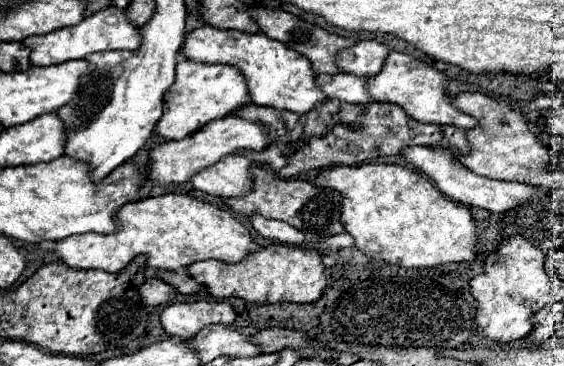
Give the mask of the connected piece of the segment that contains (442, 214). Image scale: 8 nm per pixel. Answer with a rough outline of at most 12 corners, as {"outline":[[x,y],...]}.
{"outline":[[336,166],[340,222],[370,258],[476,258],[470,210],[412,168]]}

